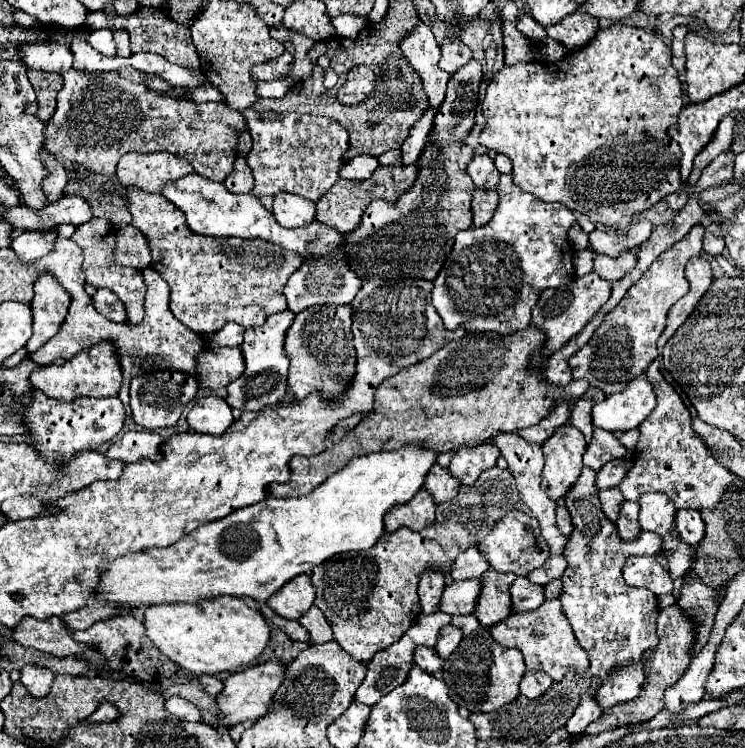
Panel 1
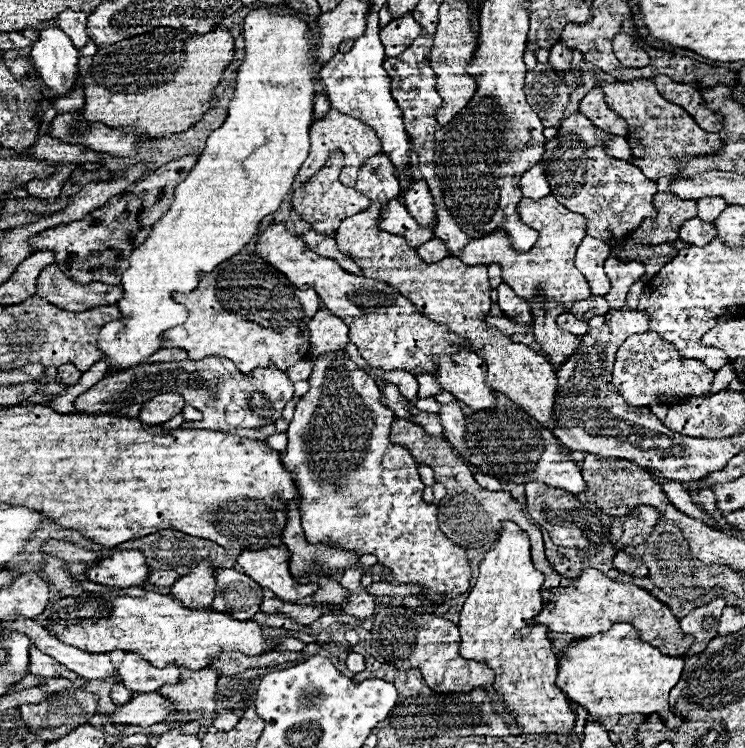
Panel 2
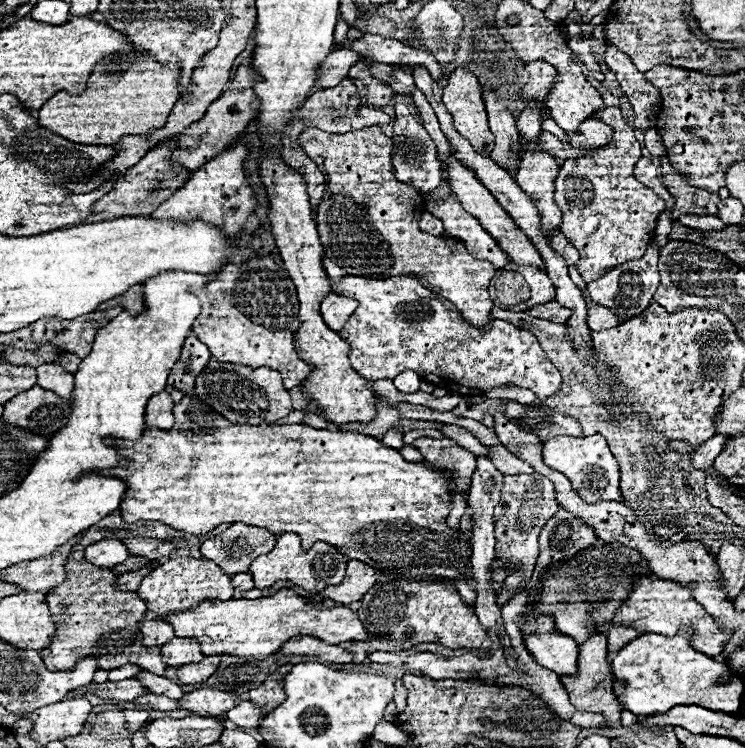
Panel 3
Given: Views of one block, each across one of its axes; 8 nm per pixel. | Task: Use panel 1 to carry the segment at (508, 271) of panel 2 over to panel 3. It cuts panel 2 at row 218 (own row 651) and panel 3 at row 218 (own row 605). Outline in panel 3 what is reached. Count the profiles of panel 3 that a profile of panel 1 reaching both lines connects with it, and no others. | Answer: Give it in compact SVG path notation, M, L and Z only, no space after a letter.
M528 150L524 152L522 160L520 160L520 170L516 172L514 180L516 184L534 200L540 216L542 216L542 228L544 228L544 234L550 238L554 230L560 228L560 222L562 222L562 212L558 210L558 206L554 204L554 178L558 176L558 170L560 170L560 160L544 150Z

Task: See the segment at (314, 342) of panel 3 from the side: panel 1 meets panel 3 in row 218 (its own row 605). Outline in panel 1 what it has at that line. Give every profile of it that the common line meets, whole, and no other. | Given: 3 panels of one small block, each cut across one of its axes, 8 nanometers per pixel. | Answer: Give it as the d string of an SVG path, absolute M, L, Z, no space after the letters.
M296 576L282 592L276 592L268 600L268 606L286 620L298 620L314 604L314 594L316 590L310 584L310 576Z

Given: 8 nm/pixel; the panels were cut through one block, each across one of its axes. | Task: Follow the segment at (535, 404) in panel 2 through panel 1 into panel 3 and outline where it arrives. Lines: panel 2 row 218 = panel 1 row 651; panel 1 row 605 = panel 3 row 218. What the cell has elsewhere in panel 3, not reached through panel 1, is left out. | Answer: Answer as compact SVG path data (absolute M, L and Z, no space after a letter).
M378 126L346 134L306 128L298 136L298 142L326 180L326 194L316 208L316 224L324 252L332 262L352 276L370 280L414 276L428 290L450 300L474 326L482 328L490 322L492 300L488 296L488 284L494 276L492 264L472 258L456 238L432 236L418 228L424 198L412 186L394 178L390 160L394 148L392 138Z

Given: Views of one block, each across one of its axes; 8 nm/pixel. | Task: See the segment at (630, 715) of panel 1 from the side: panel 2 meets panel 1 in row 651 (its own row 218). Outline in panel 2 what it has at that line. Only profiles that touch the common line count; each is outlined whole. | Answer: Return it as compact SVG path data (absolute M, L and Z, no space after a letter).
M658 192L654 196L654 206L658 208L656 218L648 218L630 234L634 242L646 242L646 244L664 244L674 242L678 238L678 230L682 228L682 222L694 218L698 214L694 200L680 200L672 192Z

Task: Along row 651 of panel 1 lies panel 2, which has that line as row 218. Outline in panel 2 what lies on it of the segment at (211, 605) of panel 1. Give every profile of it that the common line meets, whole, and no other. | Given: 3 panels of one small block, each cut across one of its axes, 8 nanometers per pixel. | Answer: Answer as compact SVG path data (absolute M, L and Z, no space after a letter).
M254 8L250 10L250 14L244 18L244 40L246 40L246 54L244 54L244 60L242 60L242 66L238 68L236 72L236 88L234 88L234 96L230 100L230 106L228 106L228 116L224 120L224 124L220 128L216 128L208 140L206 140L206 148L204 152L200 154L196 166L190 170L190 174L186 176L184 182L180 182L176 186L176 192L174 192L174 202L170 206L170 210L156 222L152 224L150 228L150 234L146 238L144 244L136 246L132 256L130 256L130 266L122 272L122 288L124 288L124 298L122 302L118 302L118 308L122 312L122 318L118 322L108 322L100 328L98 332L98 348L102 350L102 358L108 360L108 366L110 368L136 368L140 364L144 364L154 352L158 352L162 348L162 340L164 340L164 332L168 328L174 328L174 326L180 326L186 322L188 318L188 308L184 304L178 304L172 294L174 292L182 292L182 294L188 294L192 292L196 286L198 286L198 276L200 272L212 272L218 264L222 264L224 260L232 258L234 254L238 254L246 244L250 244L254 240L254 236L258 234L258 228L260 228L260 222L264 216L270 216L274 214L280 204L284 202L286 194L292 190L292 184L294 184L294 178L300 170L300 166L306 162L308 158L308 152L310 152L310 140L308 140L308 132L310 132L310 126L314 122L314 116L312 116L312 108L314 108L314 74L316 74L316 60L314 60L314 32L310 28L308 22L304 22L298 14L280 14L276 12L274 8Z

